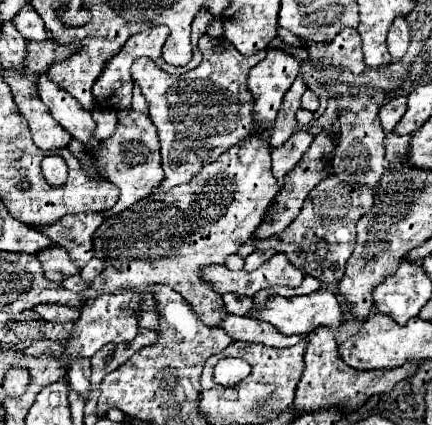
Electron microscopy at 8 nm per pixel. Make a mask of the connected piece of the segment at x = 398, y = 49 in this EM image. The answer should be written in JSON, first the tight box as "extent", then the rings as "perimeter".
{"extent":[388,17,410,63],"perimeter":[[[398,17],[388,31],[388,51],[392,55],[392,63],[400,61],[410,45],[410,25],[404,17]]]}

